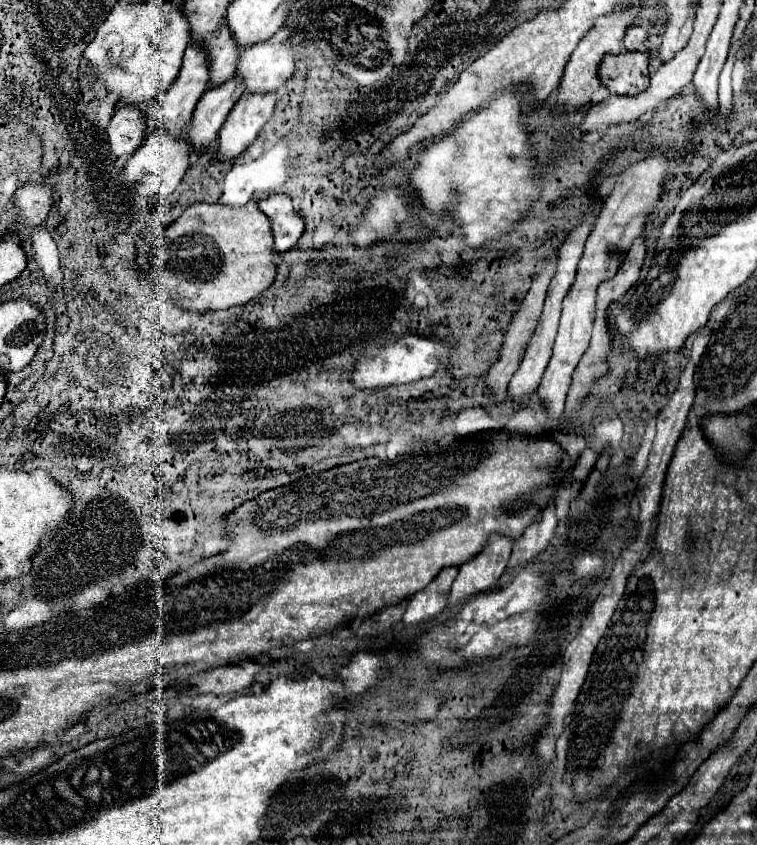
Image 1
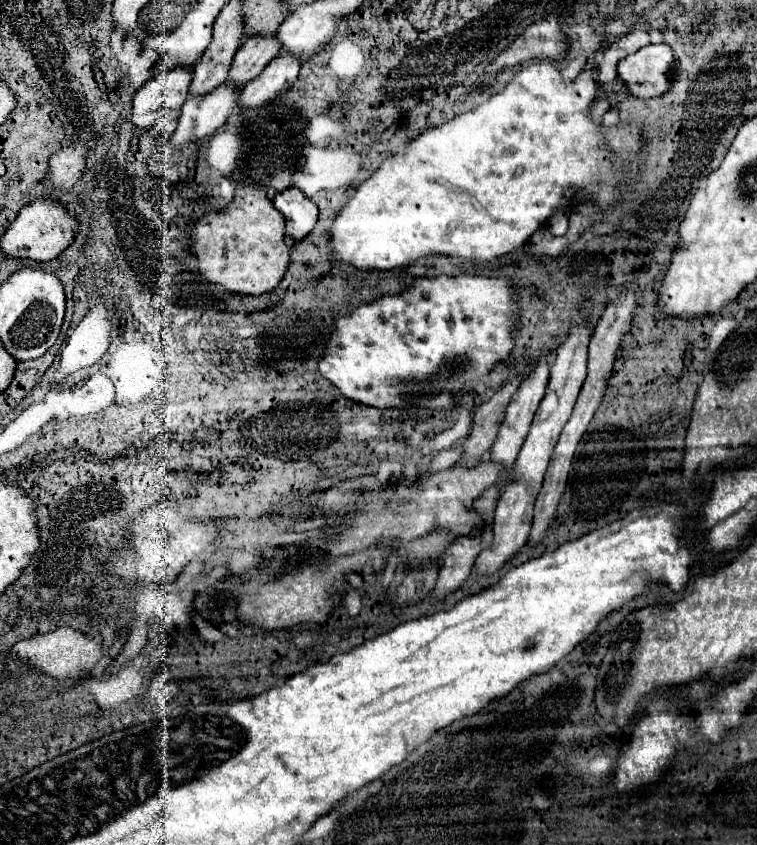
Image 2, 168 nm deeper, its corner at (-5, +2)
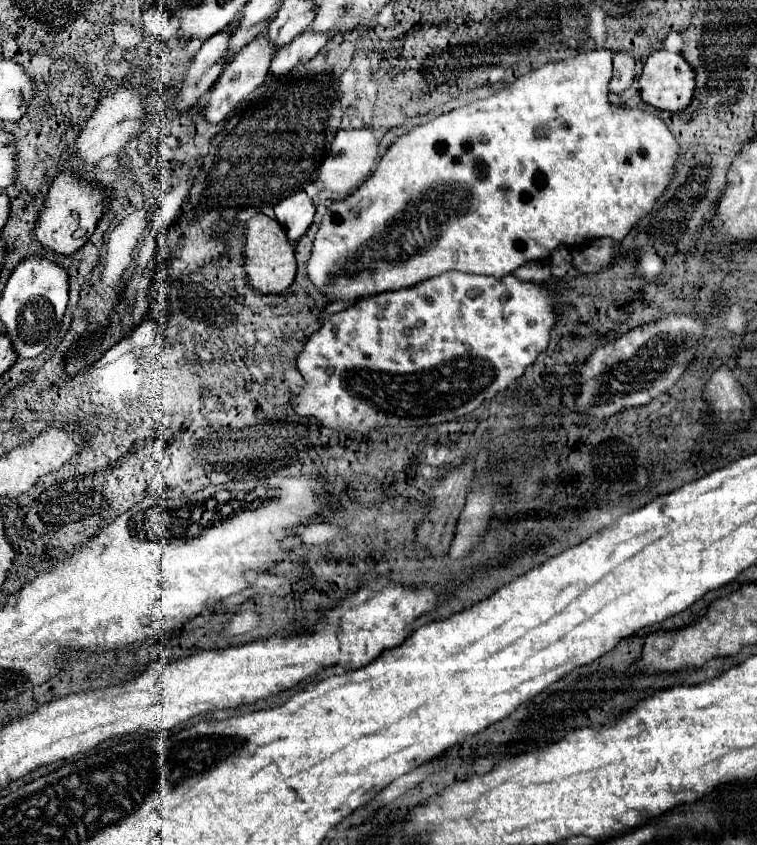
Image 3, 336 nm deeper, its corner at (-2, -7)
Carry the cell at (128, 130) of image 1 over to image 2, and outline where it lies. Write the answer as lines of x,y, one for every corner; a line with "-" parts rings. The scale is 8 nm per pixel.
176,66
150,78
134,96
132,122
138,128
148,130
160,116
166,116
166,106
178,106
180,116
182,104
186,102
190,92
190,82
192,66

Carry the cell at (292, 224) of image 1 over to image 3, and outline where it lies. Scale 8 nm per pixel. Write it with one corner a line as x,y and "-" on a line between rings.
299,191
275,205
275,217
283,225
289,241
299,241
311,227
315,215
315,205
305,191

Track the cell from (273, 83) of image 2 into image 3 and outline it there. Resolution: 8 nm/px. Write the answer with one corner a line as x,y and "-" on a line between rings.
305,31
305,33
297,35
297,39
293,39
293,43
285,45
283,49
279,49
275,53
275,57
271,59
269,77
271,79
287,77
297,65
313,59
319,53
319,49
327,43
327,39
329,39
329,35
311,33
311,31

